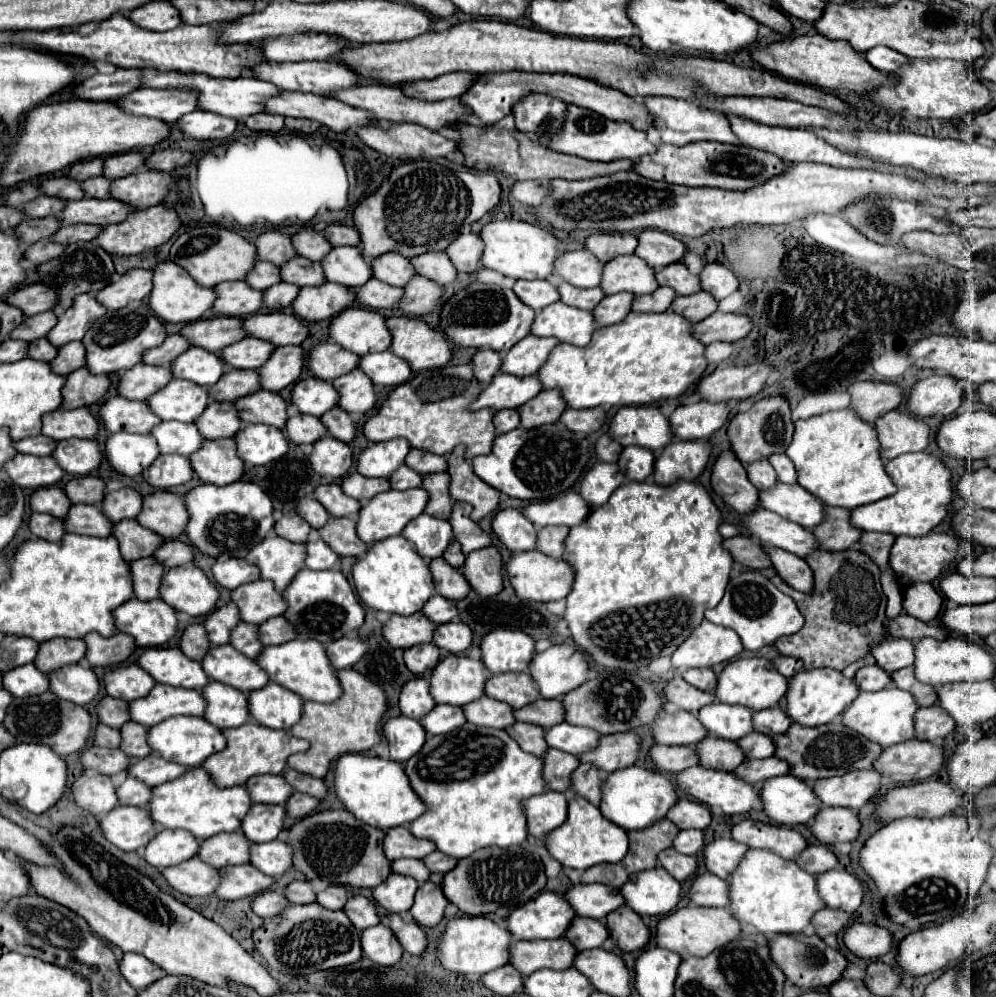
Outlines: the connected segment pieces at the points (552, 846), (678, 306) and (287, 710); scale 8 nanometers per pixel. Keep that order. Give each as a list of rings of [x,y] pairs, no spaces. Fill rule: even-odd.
[[[575,795],[569,801],[569,815],[567,815],[565,825],[561,825],[561,829],[551,831],[547,835],[547,849],[549,849],[551,857],[555,857],[563,867],[585,871],[599,863],[621,861],[625,857],[625,853],[629,851],[629,837],[627,837],[625,829],[617,827],[613,821],[603,817],[599,807],[589,803],[585,797]]]
[[[701,291],[697,295],[687,295],[687,297],[677,297],[677,301],[673,301],[671,311],[687,317],[691,323],[699,323],[705,317],[709,317],[711,313],[717,311],[719,301],[709,295],[707,291]]]
[[[269,683],[249,695],[249,711],[265,727],[291,729],[301,719],[303,699],[281,685]]]

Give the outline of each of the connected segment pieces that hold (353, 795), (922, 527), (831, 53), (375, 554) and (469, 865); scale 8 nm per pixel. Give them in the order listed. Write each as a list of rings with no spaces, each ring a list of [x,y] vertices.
[[[361,753],[343,755],[335,763],[335,791],[337,797],[359,821],[379,829],[407,825],[409,821],[415,821],[427,811],[427,805],[413,791],[409,777],[405,775],[405,765],[391,759]]]
[[[909,453],[887,461],[885,465],[891,479],[897,483],[897,493],[881,501],[861,505],[851,511],[851,521],[861,531],[883,531],[891,535],[927,535],[933,531],[953,507],[953,485],[951,469],[931,453]]]
[[[819,33],[785,37],[781,41],[755,49],[751,57],[761,67],[779,73],[785,79],[809,83],[813,87],[831,89],[831,91],[837,87],[843,87],[849,91],[865,93],[865,89],[873,89],[873,85],[881,85],[881,81],[885,81],[885,73],[877,73],[877,69],[873,69],[871,65],[865,65],[865,57],[861,53],[853,51],[849,47],[849,43],[835,41],[835,39],[823,37]]]
[[[389,537],[369,547],[367,555],[353,567],[353,581],[361,601],[377,611],[389,611],[397,615],[413,615],[435,595],[435,583],[429,569],[429,559],[421,557],[411,541],[405,537]]]
[[[485,847],[471,857],[459,859],[457,867],[443,877],[445,897],[467,915],[487,915],[497,909],[515,909],[537,897],[545,887],[545,871],[539,855],[523,847]]]

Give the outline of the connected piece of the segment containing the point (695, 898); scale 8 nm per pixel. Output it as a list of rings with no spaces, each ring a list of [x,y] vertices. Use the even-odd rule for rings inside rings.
[[[701,873],[695,877],[689,899],[701,907],[727,907],[729,905],[729,881],[713,873]]]

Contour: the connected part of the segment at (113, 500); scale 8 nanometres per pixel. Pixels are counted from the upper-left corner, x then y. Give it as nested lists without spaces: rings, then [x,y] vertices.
[[[123,487],[119,491],[107,493],[107,497],[103,499],[103,509],[105,509],[107,517],[115,523],[121,519],[127,519],[127,517],[135,519],[143,509],[143,497],[135,489]]]

